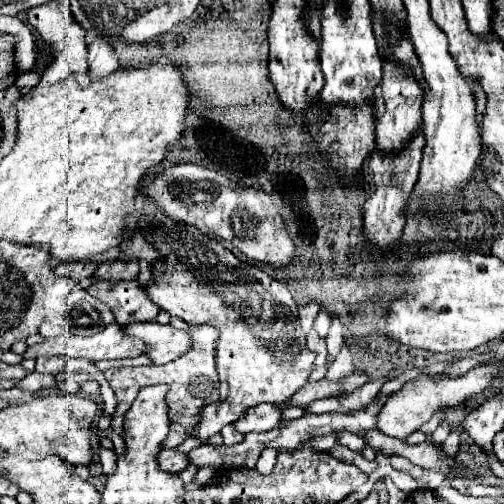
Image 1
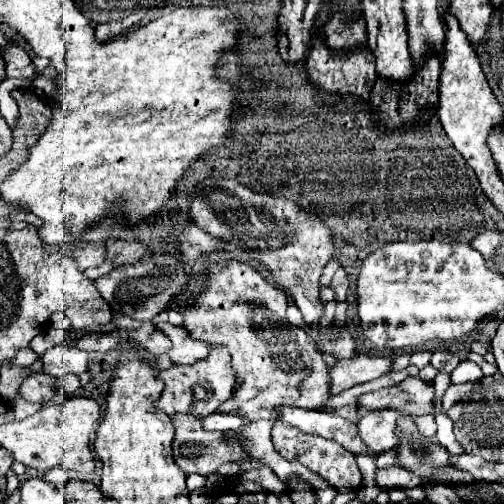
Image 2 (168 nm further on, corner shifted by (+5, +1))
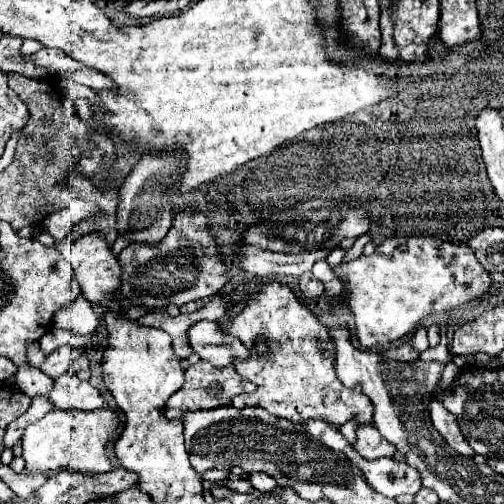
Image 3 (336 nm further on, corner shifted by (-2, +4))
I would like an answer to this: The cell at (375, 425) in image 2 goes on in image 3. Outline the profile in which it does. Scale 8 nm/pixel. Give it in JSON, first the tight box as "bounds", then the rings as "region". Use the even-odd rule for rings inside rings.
{"bounds":[355,424,395,460],"region":[[[363,424],[357,430],[357,444],[355,450],[365,458],[365,460],[377,460],[377,458],[391,458],[395,454],[393,444],[389,444],[381,432],[375,428],[375,424]]]}

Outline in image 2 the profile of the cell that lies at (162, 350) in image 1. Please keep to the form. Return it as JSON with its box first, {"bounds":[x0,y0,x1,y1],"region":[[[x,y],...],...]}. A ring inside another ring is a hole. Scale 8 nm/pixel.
{"bounds":[170,325,210,365],"region":[[[170,325],[170,341],[172,341],[172,351],[170,357],[174,363],[180,365],[192,365],[196,361],[206,359],[210,353],[210,347],[204,341],[196,341],[190,337],[190,331],[182,325]]]}

